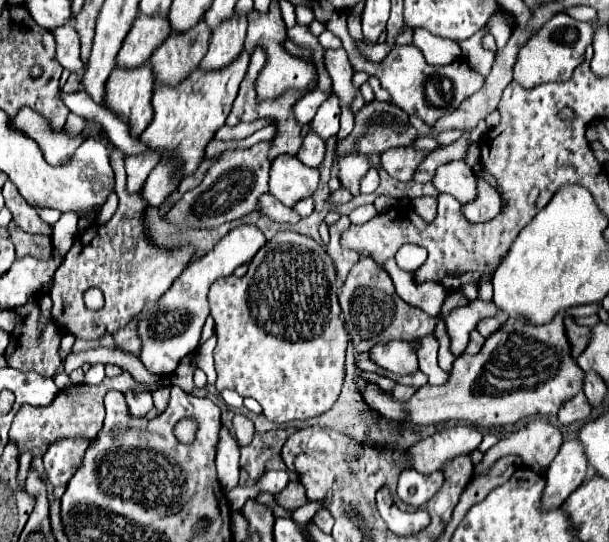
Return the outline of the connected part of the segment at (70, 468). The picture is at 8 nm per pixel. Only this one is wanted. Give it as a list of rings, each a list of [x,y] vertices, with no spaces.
[[[64,437],[60,441],[54,441],[48,451],[44,453],[44,467],[46,467],[46,479],[58,487],[66,485],[72,475],[82,467],[82,457],[90,445],[88,437]]]

